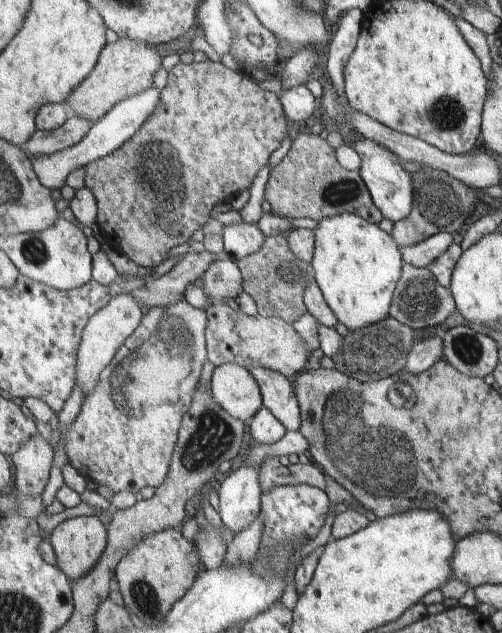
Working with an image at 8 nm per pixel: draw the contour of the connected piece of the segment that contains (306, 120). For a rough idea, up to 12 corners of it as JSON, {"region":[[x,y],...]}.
{"region":[[305,85],[282,94],[287,117],[305,127],[320,113]]}

